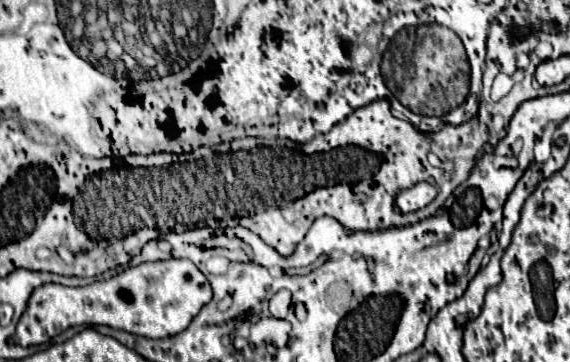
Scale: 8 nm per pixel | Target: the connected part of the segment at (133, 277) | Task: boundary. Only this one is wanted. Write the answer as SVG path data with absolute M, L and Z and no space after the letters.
M169 258L159 262L143 262L109 280L89 286L39 286L27 304L19 324L17 340L21 346L43 344L61 330L77 324L111 326L137 336L167 338L183 332L199 314L201 306L211 300L211 286L205 274L187 258Z

